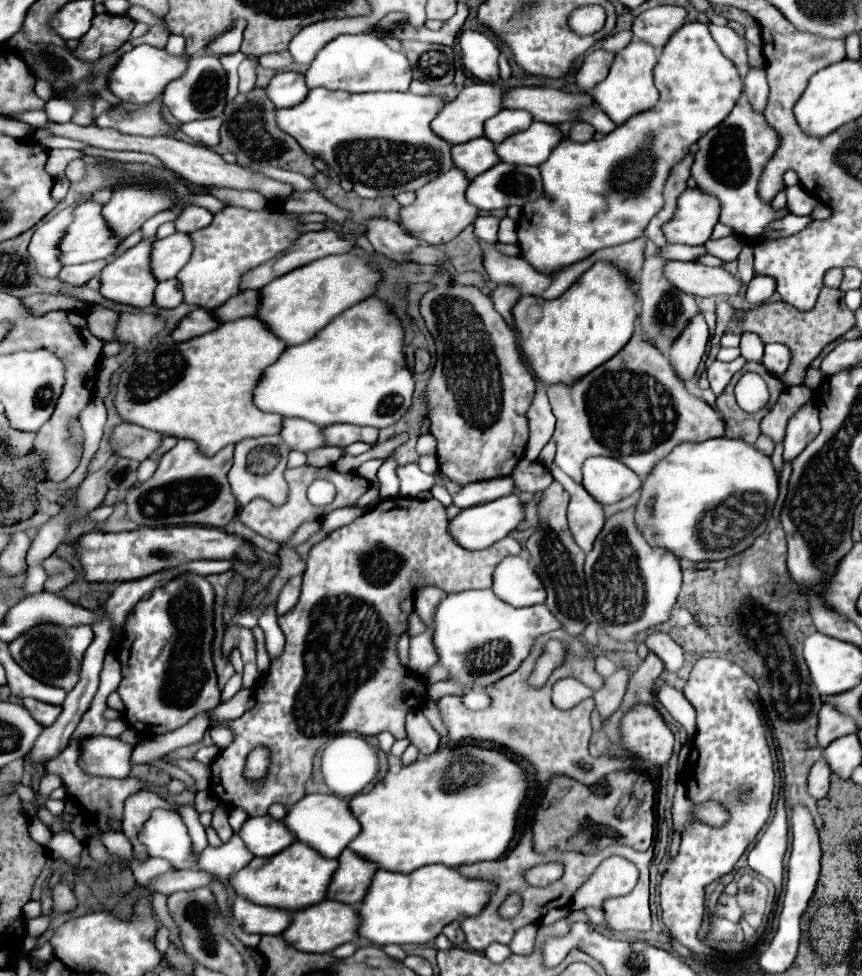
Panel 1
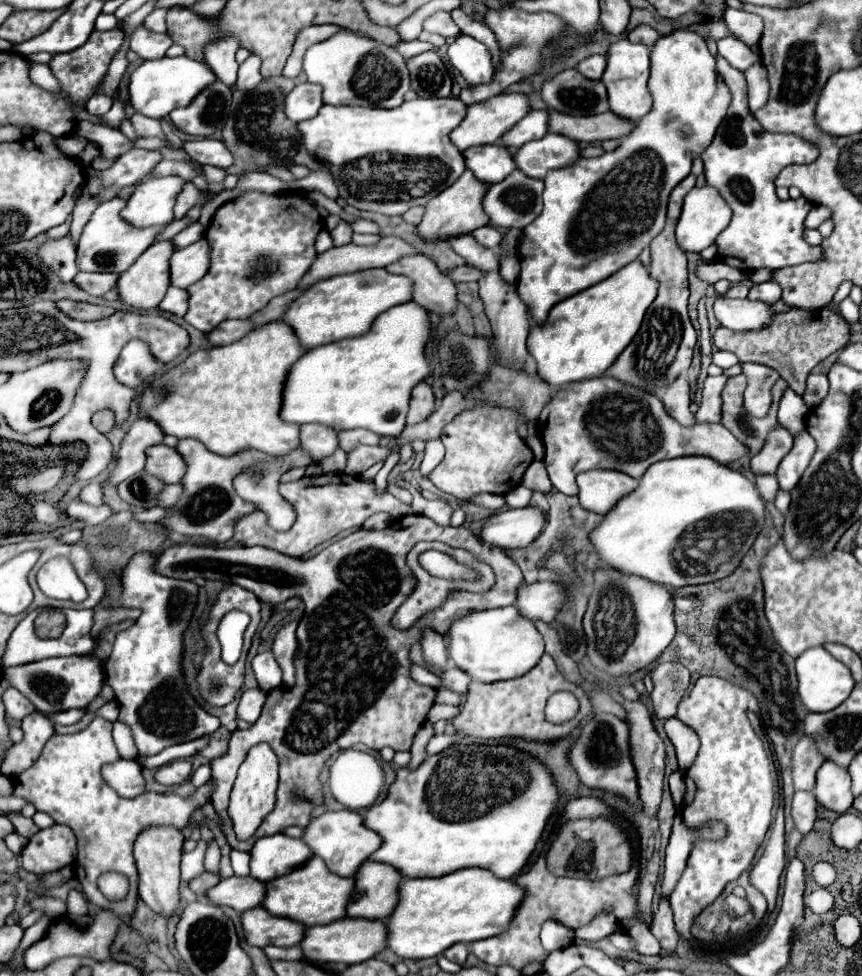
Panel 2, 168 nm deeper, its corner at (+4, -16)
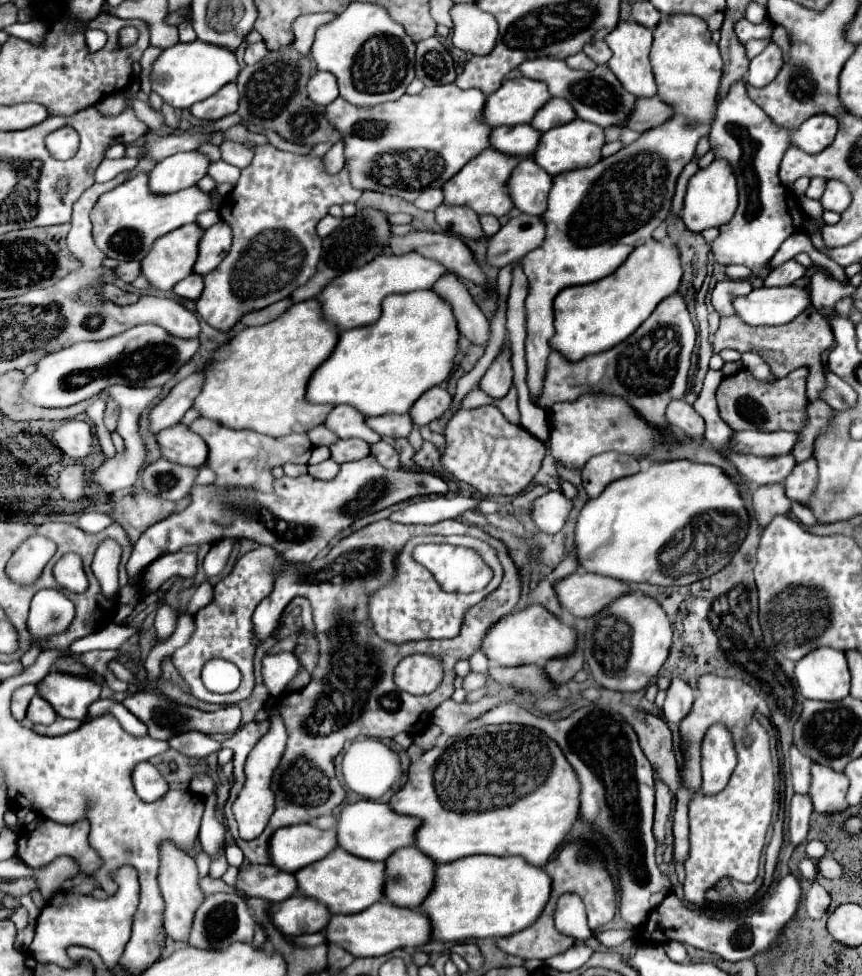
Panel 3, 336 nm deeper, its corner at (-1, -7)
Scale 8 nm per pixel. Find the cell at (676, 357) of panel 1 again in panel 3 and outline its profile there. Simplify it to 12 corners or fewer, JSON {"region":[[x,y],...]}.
{"region":[[676,399],[666,417],[672,427],[688,437],[704,435],[704,419]]}

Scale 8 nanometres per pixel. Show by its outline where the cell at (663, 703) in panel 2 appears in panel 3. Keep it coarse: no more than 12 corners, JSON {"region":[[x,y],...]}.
{"region":[[672,679],[662,709],[670,723],[680,723],[696,699],[682,679]]}

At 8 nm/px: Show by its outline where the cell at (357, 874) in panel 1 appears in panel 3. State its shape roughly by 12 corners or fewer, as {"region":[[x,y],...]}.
{"region":[[418,847],[386,859],[386,899],[420,907],[436,867]]}

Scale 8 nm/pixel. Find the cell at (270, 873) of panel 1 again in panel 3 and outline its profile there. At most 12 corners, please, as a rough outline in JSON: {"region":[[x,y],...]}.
{"region":[[336,849],[296,871],[332,913],[384,899],[384,861]]}

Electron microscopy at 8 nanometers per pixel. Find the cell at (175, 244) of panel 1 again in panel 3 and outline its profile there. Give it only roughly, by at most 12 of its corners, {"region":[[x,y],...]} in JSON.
{"region":[[226,221],[208,227],[194,271],[214,271],[232,245]]}

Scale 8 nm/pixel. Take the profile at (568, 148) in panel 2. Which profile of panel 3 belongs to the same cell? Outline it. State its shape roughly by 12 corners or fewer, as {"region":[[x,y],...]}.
{"region":[[582,119],[546,131],[534,161],[550,175],[602,159],[604,127]]}

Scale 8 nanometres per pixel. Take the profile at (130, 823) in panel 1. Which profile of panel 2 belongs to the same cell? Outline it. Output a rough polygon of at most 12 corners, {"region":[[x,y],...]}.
{"region":[[149,826],[133,844],[139,898],[165,918],[179,902],[183,832]]}

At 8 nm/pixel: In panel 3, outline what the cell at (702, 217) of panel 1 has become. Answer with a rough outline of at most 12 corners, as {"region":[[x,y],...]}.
{"region":[[726,159],[688,183],[682,221],[694,233],[722,227],[738,207]]}

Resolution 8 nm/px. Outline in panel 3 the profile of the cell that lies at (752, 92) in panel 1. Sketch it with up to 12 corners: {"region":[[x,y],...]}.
{"region":[[770,43],[750,61],[748,83],[766,87],[782,67],[782,51]]}

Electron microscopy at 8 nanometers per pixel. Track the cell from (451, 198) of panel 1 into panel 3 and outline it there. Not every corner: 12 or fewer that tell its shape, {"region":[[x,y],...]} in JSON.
{"region":[[484,149],[444,185],[446,205],[506,215],[522,159]]}

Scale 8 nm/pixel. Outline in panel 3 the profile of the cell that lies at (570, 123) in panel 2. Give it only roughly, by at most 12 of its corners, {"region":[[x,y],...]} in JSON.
{"region":[[658,95],[636,101],[628,129],[644,133],[666,123],[672,107]]}

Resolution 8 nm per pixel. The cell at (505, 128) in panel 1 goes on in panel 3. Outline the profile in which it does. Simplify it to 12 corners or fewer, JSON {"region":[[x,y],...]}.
{"region":[[550,99],[536,113],[532,123],[548,131],[570,123],[574,115],[566,99]]}

